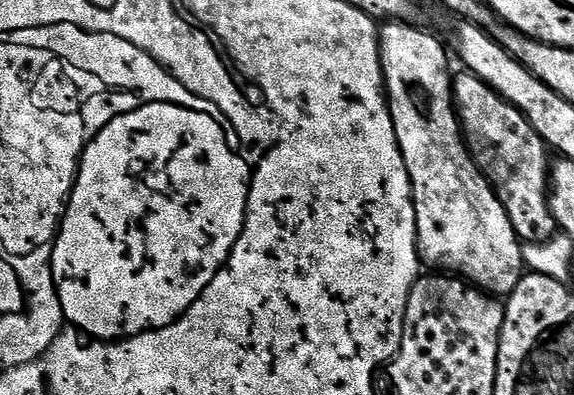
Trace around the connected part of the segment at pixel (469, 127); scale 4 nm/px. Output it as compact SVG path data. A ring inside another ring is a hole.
M462 73L453 78L453 101L471 159L501 200L520 239L529 243L550 238L557 227L549 201L548 147L521 111L509 105L496 90L490 90L475 74Z

